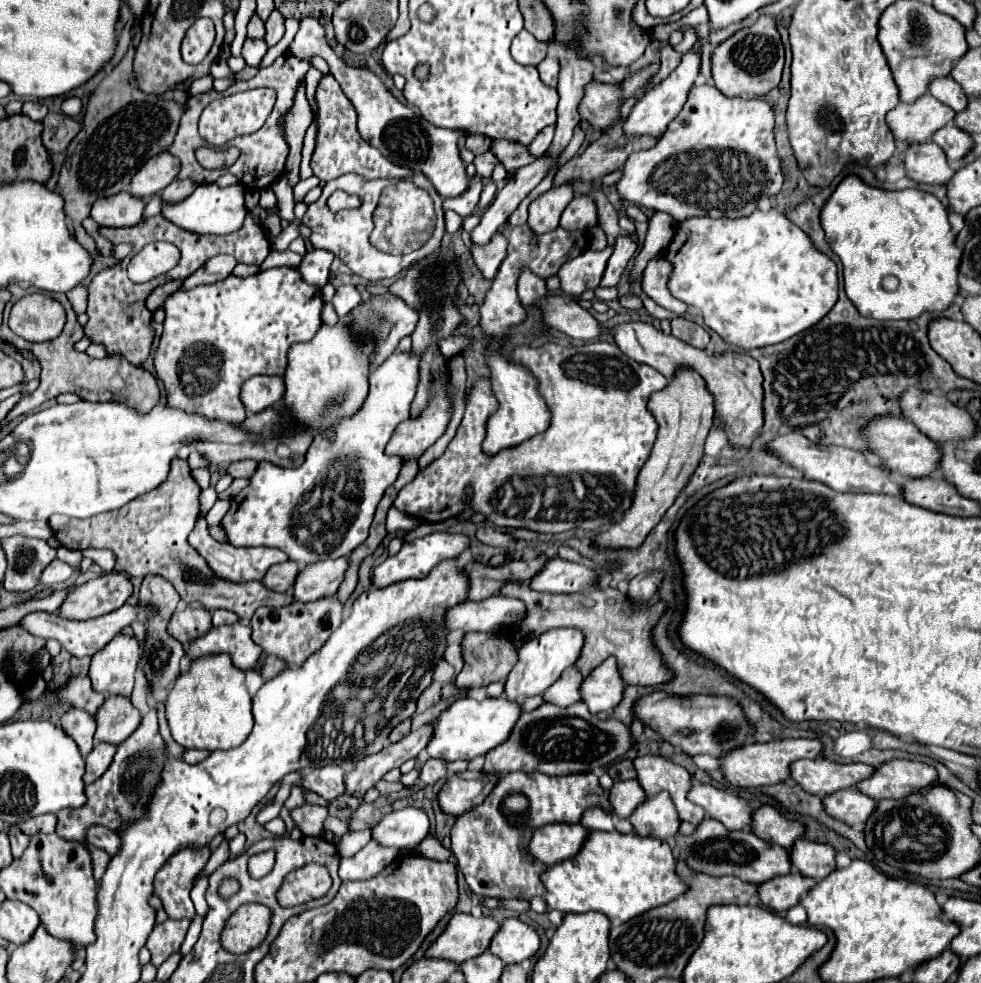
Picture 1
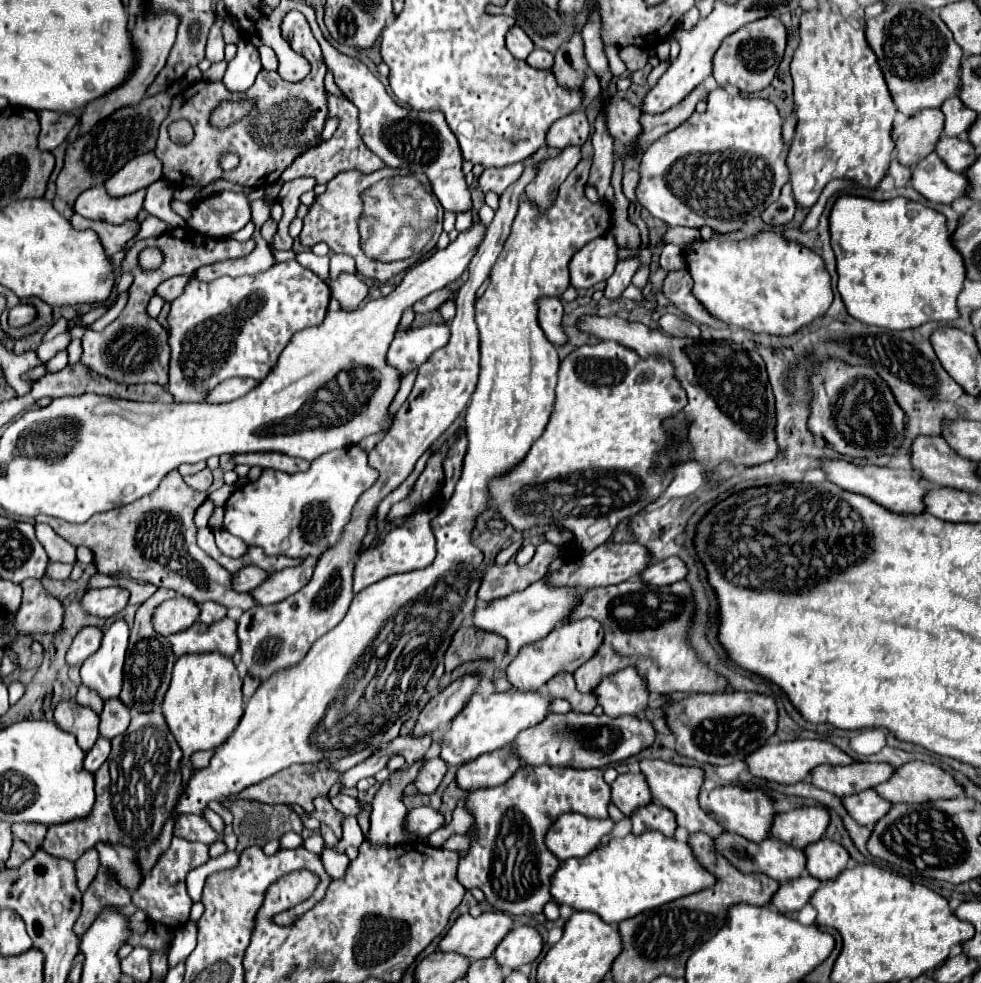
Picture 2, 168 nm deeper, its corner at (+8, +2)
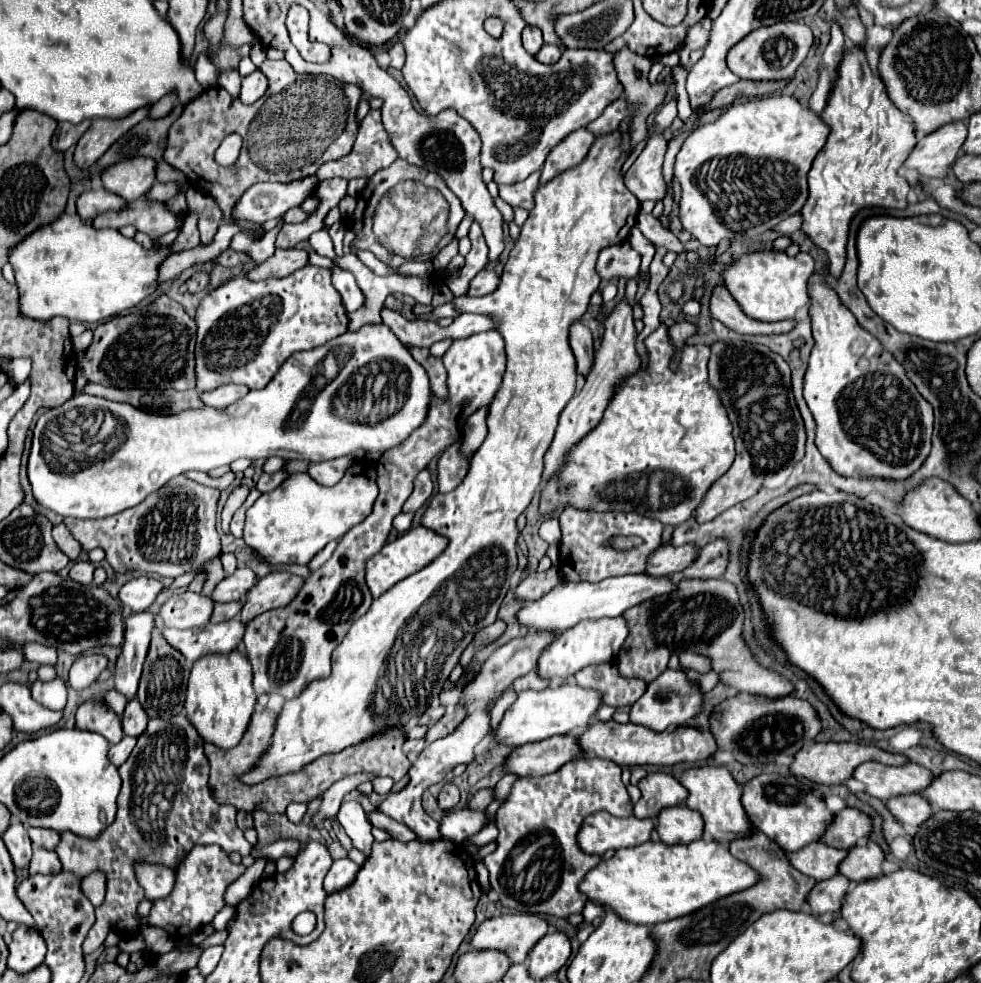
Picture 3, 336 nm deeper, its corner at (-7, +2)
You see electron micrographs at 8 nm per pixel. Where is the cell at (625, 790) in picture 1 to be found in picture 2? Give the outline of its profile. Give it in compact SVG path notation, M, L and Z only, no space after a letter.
M618 775L612 783L612 801L626 817L630 817L638 807L652 803L652 793L648 789L644 775Z

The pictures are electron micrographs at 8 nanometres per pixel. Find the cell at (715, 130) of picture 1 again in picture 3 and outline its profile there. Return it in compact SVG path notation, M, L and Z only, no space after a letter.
M769 95L735 103L709 125L695 129L675 157L675 179L681 185L679 221L701 245L715 247L721 239L753 239L787 219L807 201L807 173L823 149L829 129L791 95Z

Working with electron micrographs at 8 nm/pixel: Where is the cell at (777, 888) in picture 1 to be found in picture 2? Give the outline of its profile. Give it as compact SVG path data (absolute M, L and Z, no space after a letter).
M816 877L792 879L780 885L780 889L776 891L776 897L772 897L772 905L780 913L796 913L810 901L810 897L818 887L820 887L820 881Z

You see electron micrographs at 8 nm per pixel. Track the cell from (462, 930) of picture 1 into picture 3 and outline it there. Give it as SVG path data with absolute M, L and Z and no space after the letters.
M513 913L485 919L471 937L473 949L503 951L511 963L523 963L529 949L547 933L547 921L537 915Z

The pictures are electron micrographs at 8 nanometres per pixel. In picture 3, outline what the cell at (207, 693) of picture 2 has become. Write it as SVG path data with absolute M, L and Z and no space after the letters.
M231 651L227 655L205 655L199 661L195 661L187 685L185 713L191 725L203 737L203 741L213 743L221 749L231 749L241 741L243 733L249 727L253 707L257 701L251 681L251 663L239 651Z

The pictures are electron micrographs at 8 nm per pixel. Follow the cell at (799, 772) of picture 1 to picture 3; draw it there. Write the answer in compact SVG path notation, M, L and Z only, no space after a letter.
M867 761L855 769L853 779L865 785L865 793L881 801L897 795L917 793L931 781L931 771L917 763L905 763L899 767L889 767L883 763Z

